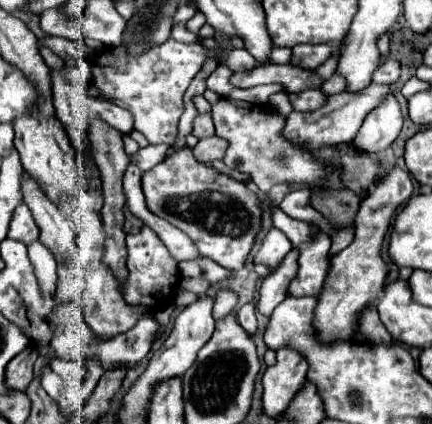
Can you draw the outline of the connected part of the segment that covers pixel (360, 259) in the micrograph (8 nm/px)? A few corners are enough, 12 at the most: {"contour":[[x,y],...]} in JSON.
{"contour":[[393,167],[361,201],[331,257],[313,325],[351,339],[389,271],[379,255],[411,175]]}

